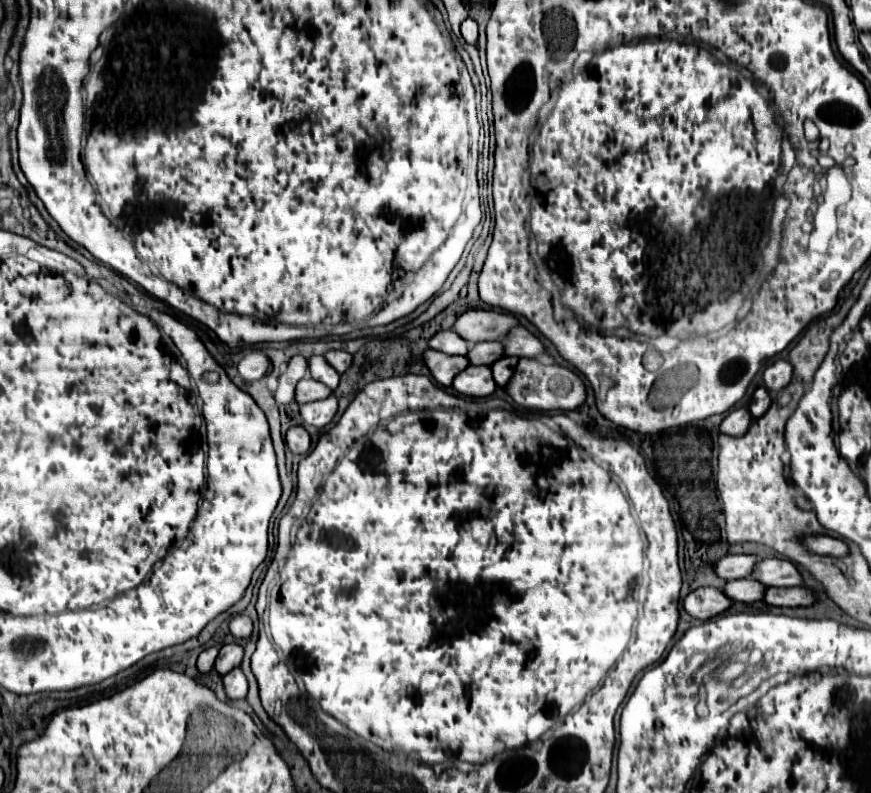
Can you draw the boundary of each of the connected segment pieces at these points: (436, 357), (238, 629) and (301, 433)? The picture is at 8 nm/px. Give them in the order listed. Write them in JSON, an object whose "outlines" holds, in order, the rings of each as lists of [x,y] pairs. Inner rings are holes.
{"outlines":[[[[428,349],[424,353],[424,363],[430,369],[432,377],[442,385],[442,387],[450,387],[452,379],[464,371],[464,367],[468,367],[468,359],[466,357],[458,357],[458,355],[444,355],[440,351],[432,351]]],[[[234,615],[230,619],[230,631],[236,639],[246,639],[250,637],[254,625],[252,625],[252,619],[248,615]]],[[[290,427],[286,433],[286,445],[294,455],[304,455],[310,449],[310,435],[304,427]]]]}

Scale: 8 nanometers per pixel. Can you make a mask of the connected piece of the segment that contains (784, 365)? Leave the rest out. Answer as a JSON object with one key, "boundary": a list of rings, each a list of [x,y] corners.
{"boundary":[[[784,359],[772,363],[772,365],[764,371],[764,375],[762,375],[764,387],[766,387],[770,393],[776,393],[776,391],[784,389],[784,387],[790,383],[790,377],[792,377],[792,365],[790,365],[788,361],[784,361]]]}

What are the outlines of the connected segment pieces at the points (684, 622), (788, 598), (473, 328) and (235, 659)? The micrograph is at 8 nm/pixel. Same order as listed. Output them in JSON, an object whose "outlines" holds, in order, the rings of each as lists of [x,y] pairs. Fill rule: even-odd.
{"outlines":[[[[680,615],[680,620],[673,641],[678,641],[684,635],[685,631],[697,623],[698,621],[690,617],[690,615]]],[[[768,587],[768,591],[764,591],[762,601],[766,605],[776,605],[776,607],[800,607],[800,605],[814,603],[814,597],[804,587],[790,587],[790,589]]],[[[470,309],[462,313],[452,329],[470,345],[482,341],[502,341],[508,333],[508,327],[518,325],[516,317],[510,313],[486,311],[486,309]]],[[[238,643],[224,645],[224,647],[220,649],[220,653],[218,653],[218,659],[216,659],[214,669],[216,669],[220,675],[226,675],[228,671],[232,671],[234,667],[238,667],[238,665],[240,665],[242,655],[244,655],[242,645],[238,645]]]]}

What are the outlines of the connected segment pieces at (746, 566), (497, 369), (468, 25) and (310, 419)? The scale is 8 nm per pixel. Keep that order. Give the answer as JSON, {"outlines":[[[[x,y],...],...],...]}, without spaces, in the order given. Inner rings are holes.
{"outlines":[[[[726,555],[716,563],[716,575],[724,581],[744,579],[752,575],[756,563],[758,563],[758,557],[754,555]]],[[[502,357],[498,359],[490,369],[492,369],[492,377],[496,381],[498,387],[504,387],[508,383],[508,379],[512,377],[512,371],[518,363],[518,357]]],[[[468,17],[462,25],[460,25],[460,31],[462,31],[462,37],[468,41],[468,43],[476,43],[478,41],[478,23]]],[[[330,395],[328,399],[300,405],[300,417],[302,417],[304,425],[314,425],[320,429],[320,427],[326,427],[334,419],[336,409],[338,409],[336,397]]]]}

